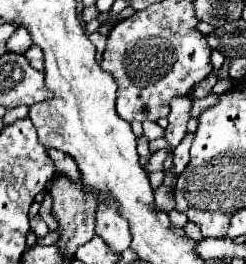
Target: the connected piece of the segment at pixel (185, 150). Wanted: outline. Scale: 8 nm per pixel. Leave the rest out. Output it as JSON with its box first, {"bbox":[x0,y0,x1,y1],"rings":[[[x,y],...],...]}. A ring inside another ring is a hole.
{"bbox":[173,134,193,176],"rings":[[[187,134],[183,138],[183,142],[175,148],[175,158],[173,158],[173,174],[175,176],[179,176],[185,170],[187,162],[189,162],[189,146],[191,146],[191,140],[193,140],[193,134]]]}

